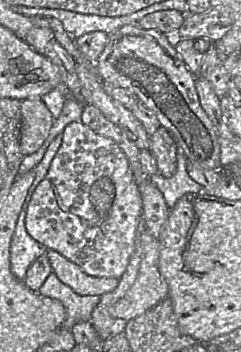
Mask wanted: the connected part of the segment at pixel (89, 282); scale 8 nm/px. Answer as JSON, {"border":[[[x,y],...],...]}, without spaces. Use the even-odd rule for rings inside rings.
{"border":[[[48,249],[46,255],[52,267],[52,273],[81,296],[102,296],[114,290],[118,285],[119,280],[116,278],[88,275],[59,252]]]}

